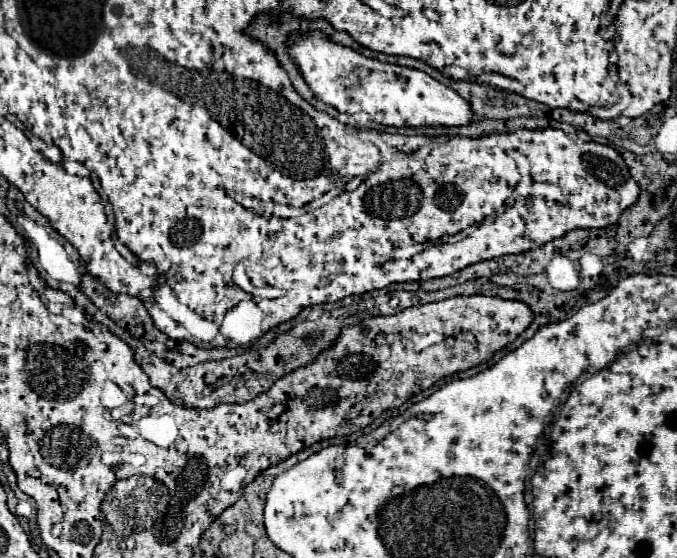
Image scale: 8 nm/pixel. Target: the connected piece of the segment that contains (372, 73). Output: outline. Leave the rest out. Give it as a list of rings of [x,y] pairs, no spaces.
[[[321,30],[311,34],[289,34],[287,52],[315,98],[337,108],[339,112],[367,112],[375,122],[395,128],[463,126],[475,118],[467,100],[429,74],[407,66],[385,64],[377,58],[365,58],[353,48],[333,42]]]

